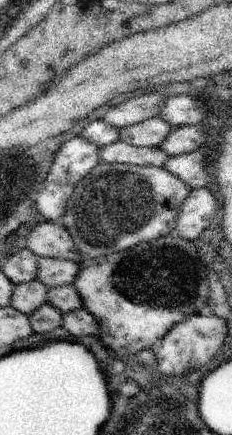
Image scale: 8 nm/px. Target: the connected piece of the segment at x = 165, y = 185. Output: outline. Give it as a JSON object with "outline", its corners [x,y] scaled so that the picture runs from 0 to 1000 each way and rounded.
{"outline":[[[435,375],[319,432],[284,487],[259,510],[293,529],[353,586],[358,605],[534,577],[621,556],[737,540],[754,529],[776,483],[823,432],[711,384],[599,382],[530,375]]]}

